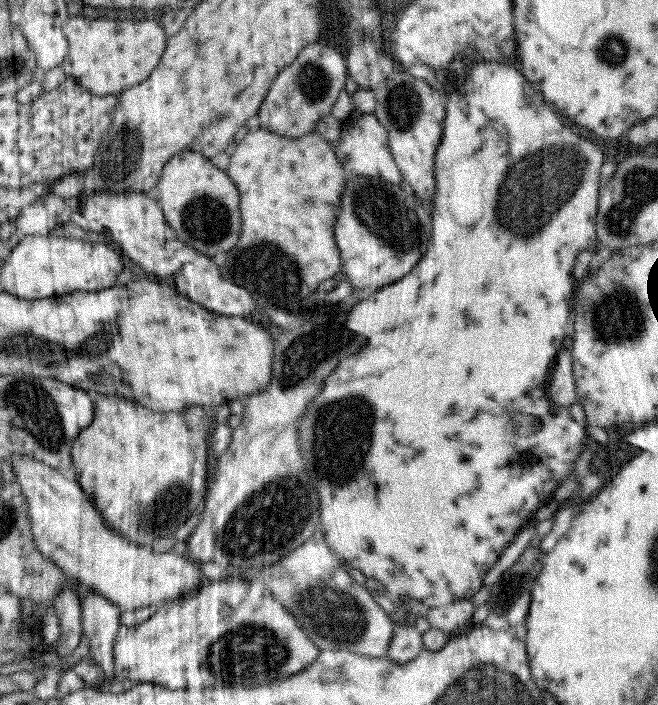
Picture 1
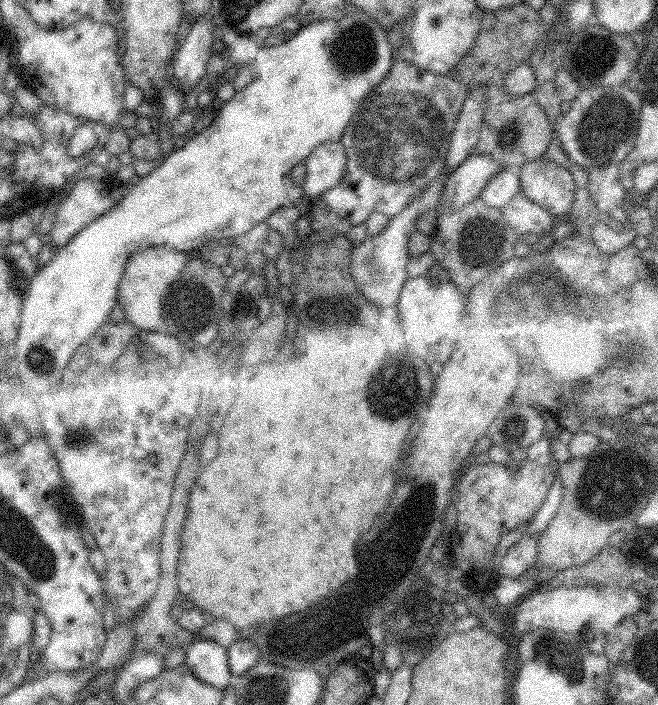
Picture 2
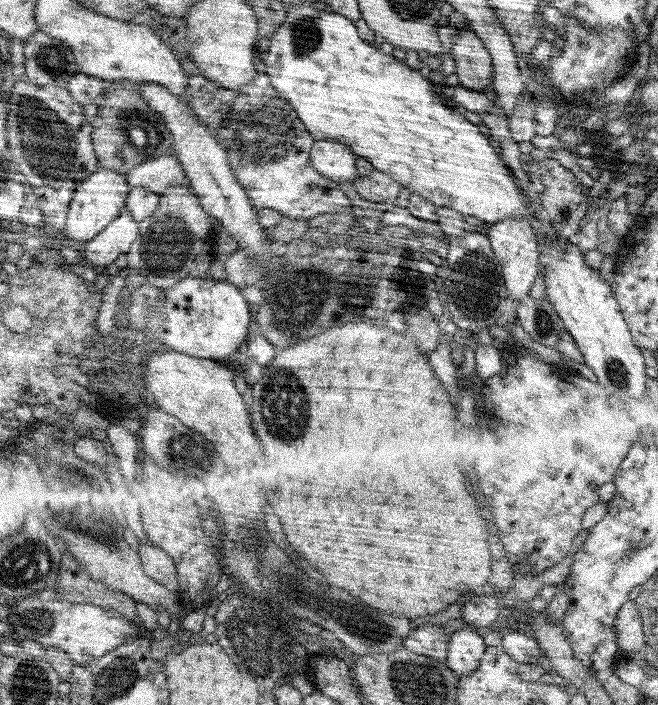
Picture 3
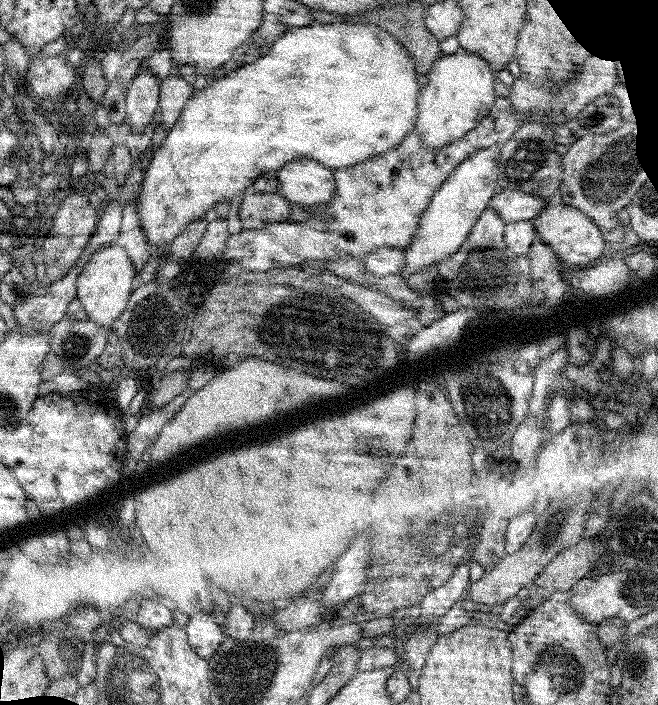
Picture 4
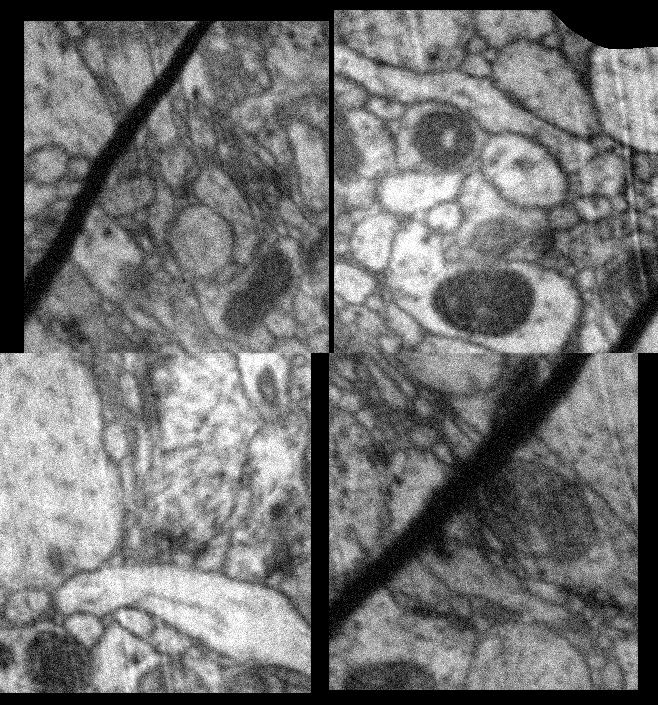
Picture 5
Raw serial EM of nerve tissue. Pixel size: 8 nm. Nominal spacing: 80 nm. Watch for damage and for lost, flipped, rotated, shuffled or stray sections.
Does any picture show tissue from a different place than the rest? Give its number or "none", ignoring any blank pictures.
1

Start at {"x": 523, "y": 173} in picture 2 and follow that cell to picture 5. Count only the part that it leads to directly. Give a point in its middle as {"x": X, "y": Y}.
{"x": 370, "y": 245}

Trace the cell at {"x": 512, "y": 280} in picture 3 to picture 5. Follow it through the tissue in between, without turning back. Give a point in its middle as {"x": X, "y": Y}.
{"x": 201, "y": 242}

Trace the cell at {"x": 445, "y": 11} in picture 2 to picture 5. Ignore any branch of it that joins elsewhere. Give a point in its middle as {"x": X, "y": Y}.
{"x": 535, "y": 77}

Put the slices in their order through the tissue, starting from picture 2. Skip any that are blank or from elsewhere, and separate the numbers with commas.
2, 3, 4, 5

